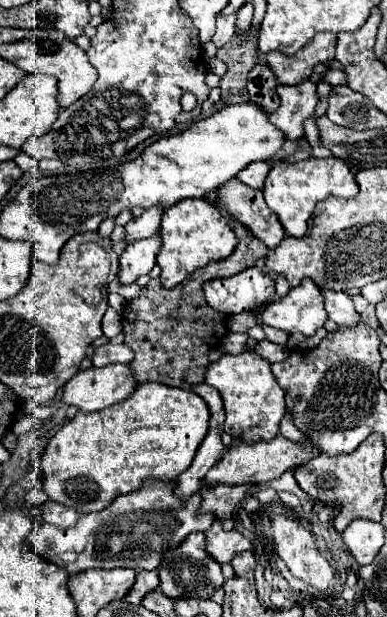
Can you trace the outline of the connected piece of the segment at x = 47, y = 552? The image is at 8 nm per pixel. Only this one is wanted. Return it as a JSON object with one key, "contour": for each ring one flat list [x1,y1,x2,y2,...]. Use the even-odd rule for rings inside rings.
{"contour":[[146,481,136,493,116,497,106,509,102,509,98,513,90,513,90,515,80,515,78,523,70,529,56,529,54,525,46,525,44,521,40,521,40,525,34,529,34,533,30,533,28,543,32,545,32,549,38,555,42,555,48,561,54,561,58,567,64,567,70,575,76,575,76,573,92,569,92,567,100,567,100,569,130,567,136,571,156,569,164,557,164,551,176,549,184,541,186,535,190,535,194,531,206,531,214,523,214,517,210,517,210,513,198,515,200,495,196,495,194,499,190,497,188,501,182,501,182,499,174,497,174,493,172,493,174,487,176,487,176,483]]}

